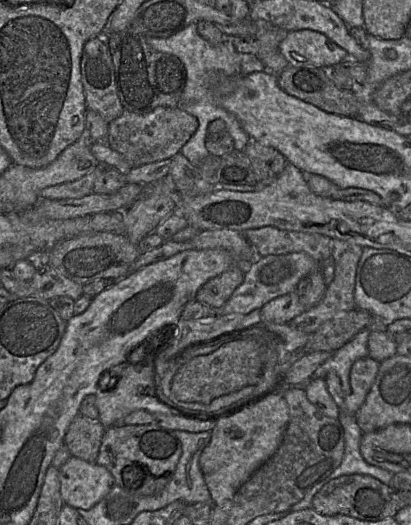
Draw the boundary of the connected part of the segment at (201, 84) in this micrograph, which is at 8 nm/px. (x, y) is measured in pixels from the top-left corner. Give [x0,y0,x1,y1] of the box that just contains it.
[145,23,251,166]

